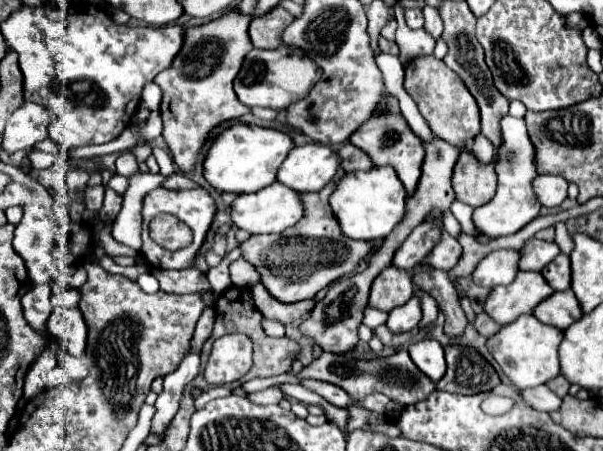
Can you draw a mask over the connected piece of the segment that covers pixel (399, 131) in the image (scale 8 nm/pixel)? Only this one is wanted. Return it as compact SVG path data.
M388 95L388 101L384 105L384 111L372 119L368 119L362 127L358 127L358 131L354 131L354 135L350 135L350 141L360 147L362 151L366 151L376 167L384 167L384 165L392 165L400 177L400 181L404 183L408 195L414 193L420 173L422 173L422 161L424 161L424 147L422 141L412 133L412 129L408 127L408 123L404 121L400 109L398 109L398 101L396 97Z

